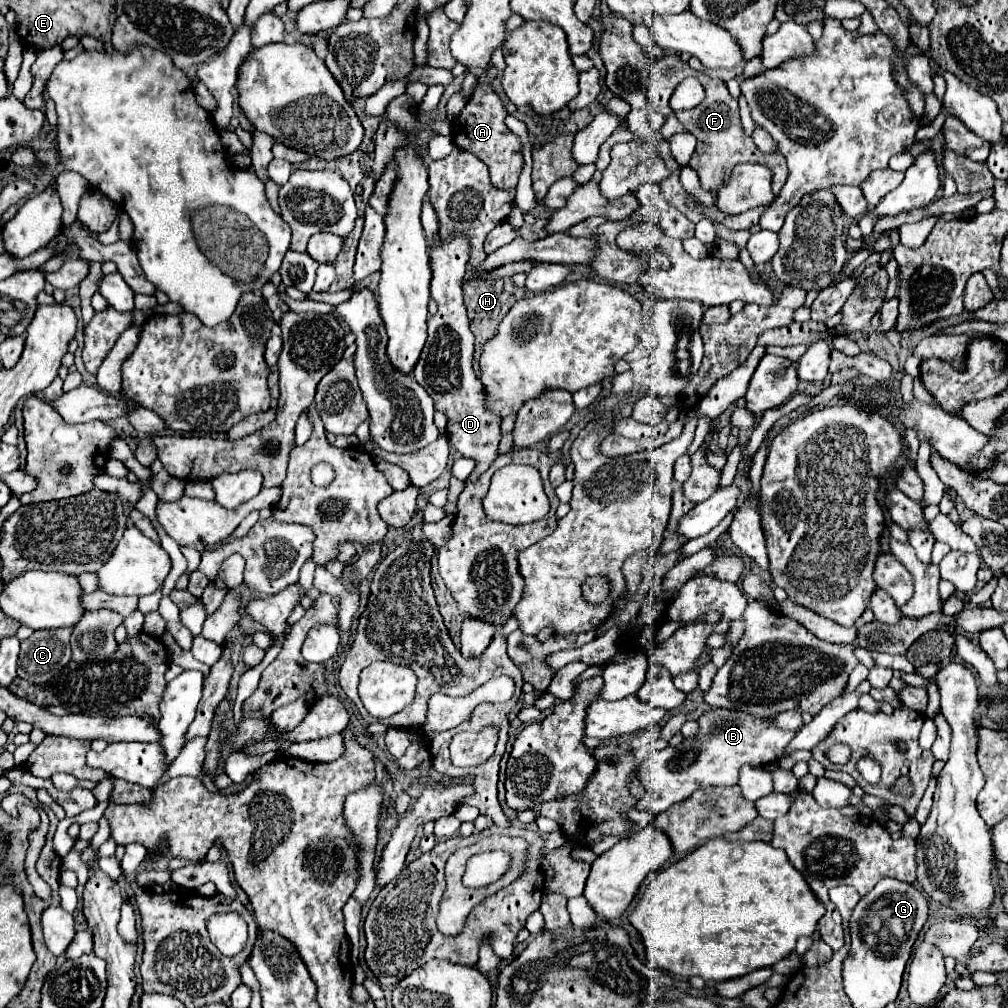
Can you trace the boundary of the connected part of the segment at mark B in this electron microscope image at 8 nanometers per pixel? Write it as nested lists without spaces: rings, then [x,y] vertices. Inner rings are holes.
[[[711,709],[699,717],[699,735],[695,739],[683,741],[677,749],[665,747],[651,759],[643,761],[639,777],[645,787],[645,795],[635,803],[635,809],[659,815],[701,787],[735,785],[743,765],[765,767],[777,763],[785,755],[785,747],[793,737],[793,731],[781,731],[769,719],[743,711]]]

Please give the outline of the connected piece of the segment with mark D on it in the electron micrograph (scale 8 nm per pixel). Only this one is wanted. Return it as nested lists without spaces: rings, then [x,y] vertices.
[[[453,233],[449,239],[437,237],[437,243],[429,243],[429,265],[433,271],[431,279],[431,297],[437,301],[439,311],[429,317],[429,337],[423,347],[421,359],[413,369],[415,381],[425,387],[425,391],[431,395],[435,409],[443,411],[449,419],[447,425],[447,437],[451,445],[463,455],[473,459],[477,465],[468,480],[475,482],[489,469],[493,459],[497,457],[497,445],[501,439],[499,423],[501,419],[493,415],[485,407],[485,393],[483,385],[479,383],[475,371],[473,371],[473,341],[475,335],[469,329],[467,311],[463,305],[463,293],[461,293],[461,281],[467,273],[467,261],[469,261],[469,249],[471,241],[463,233]]]

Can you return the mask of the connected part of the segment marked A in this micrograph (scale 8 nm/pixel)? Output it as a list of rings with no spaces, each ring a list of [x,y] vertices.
[[[481,83],[475,89],[473,97],[463,107],[461,115],[453,121],[453,143],[457,147],[473,153],[475,157],[479,157],[489,167],[491,183],[497,189],[509,191],[509,189],[517,187],[517,179],[521,175],[523,145],[521,145],[519,137],[505,125],[505,117],[507,117],[507,111],[505,111],[501,99],[497,97],[497,93],[489,85]]]

